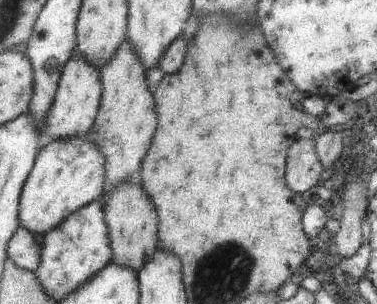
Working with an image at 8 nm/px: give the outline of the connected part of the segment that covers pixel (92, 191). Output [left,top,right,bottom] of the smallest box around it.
[20,138,105,235]

